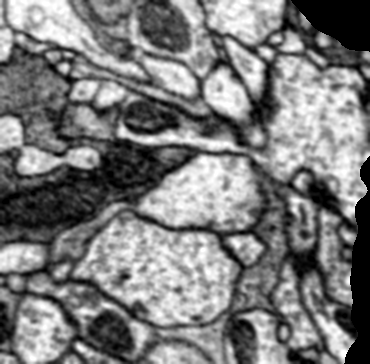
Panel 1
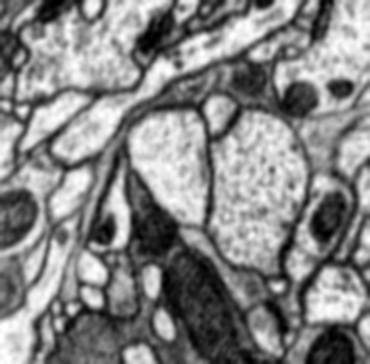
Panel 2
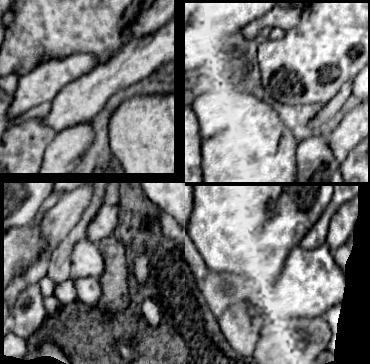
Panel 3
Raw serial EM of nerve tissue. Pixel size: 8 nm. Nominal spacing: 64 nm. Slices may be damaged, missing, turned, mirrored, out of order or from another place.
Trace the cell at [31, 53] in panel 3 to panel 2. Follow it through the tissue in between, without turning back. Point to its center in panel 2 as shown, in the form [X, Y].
[65, 52]

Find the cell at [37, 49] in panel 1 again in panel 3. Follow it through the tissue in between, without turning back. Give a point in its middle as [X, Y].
[29, 313]

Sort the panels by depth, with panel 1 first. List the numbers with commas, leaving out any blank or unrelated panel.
1, 2, 3

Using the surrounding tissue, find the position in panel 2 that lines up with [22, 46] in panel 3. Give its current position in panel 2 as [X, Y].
[42, 72]

